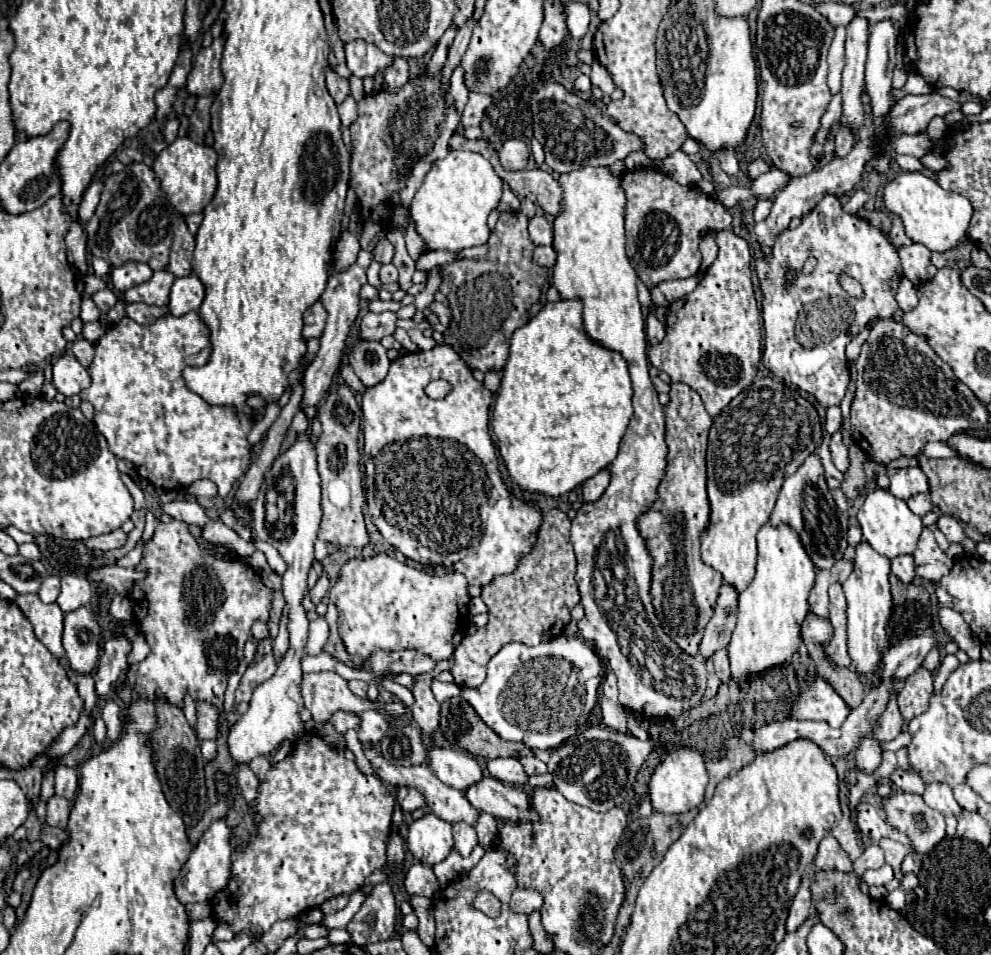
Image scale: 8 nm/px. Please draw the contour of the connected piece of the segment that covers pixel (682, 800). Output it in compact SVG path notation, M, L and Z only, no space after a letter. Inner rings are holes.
M689 747L675 749L663 761L655 767L651 779L649 779L649 799L655 813L661 815L675 815L675 813L687 813L689 809L703 803L707 787L707 769L705 761L699 753L695 753Z

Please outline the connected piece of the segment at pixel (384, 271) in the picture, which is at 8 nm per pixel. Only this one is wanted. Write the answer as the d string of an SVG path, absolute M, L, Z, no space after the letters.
M389 263L389 265L383 265L379 277L381 277L381 283L383 283L383 285L397 283L397 269L395 269L395 265L391 265L391 263Z

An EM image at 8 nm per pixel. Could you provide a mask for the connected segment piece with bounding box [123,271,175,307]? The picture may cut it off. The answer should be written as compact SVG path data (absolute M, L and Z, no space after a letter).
M155 271L153 277L129 291L125 291L125 301L129 303L147 303L147 305L157 305L157 307L163 307L167 305L169 301L169 289L173 285L175 277L171 273L165 273L165 271Z

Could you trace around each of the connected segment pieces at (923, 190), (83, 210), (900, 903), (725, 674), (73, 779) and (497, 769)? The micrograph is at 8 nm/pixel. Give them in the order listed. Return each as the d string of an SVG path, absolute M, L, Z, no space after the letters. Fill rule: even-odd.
M903 173L893 179L883 191L883 201L891 213L903 219L907 237L915 243L925 245L929 251L943 253L967 241L967 227L973 215L969 199L963 199L959 193L941 189L923 173Z
M95 177L95 179L91 181L91 185L87 187L85 197L83 197L81 205L79 205L79 221L81 221L83 225L93 217L93 213L95 213L95 209L97 209L97 205L99 205L99 195L101 195L101 191L103 191L103 181L101 181L99 177Z
M893 891L893 893L889 893L889 895L885 897L885 901L887 901L887 905L889 905L891 909L901 911L901 909L905 907L905 893L903 893L903 891Z
M719 649L715 651L715 655L711 657L713 663L715 663L715 671L719 673L721 681L729 681L731 679L731 673L729 673L729 657L727 657L727 649Z
M59 767L55 771L55 795L67 797L67 799L75 799L79 787L79 779L77 779L77 771L71 767Z
M515 757L493 759L493 761L487 763L487 769L493 777L497 777L505 783L513 783L513 785L525 785L527 779L529 779L529 775L525 773L525 767Z

